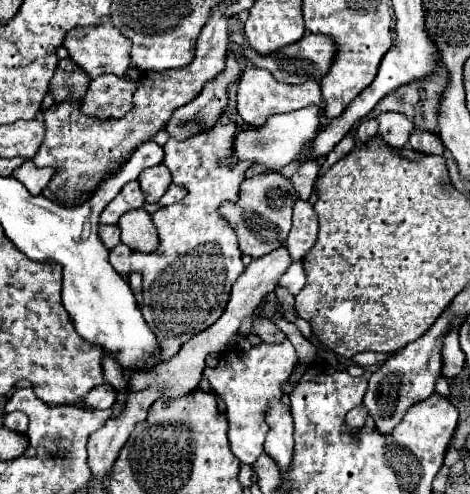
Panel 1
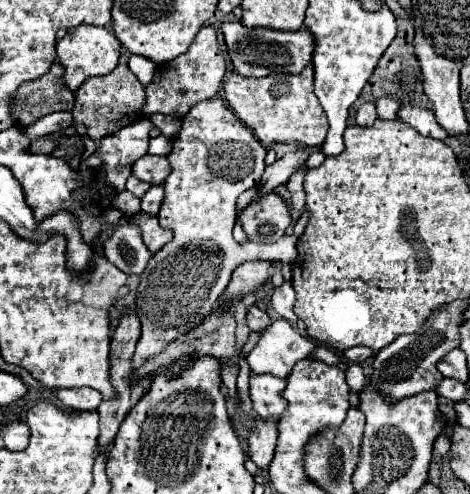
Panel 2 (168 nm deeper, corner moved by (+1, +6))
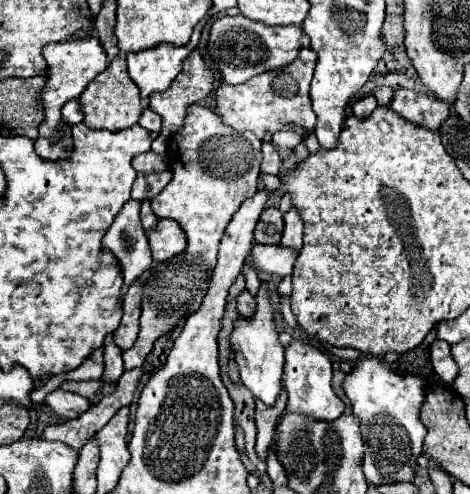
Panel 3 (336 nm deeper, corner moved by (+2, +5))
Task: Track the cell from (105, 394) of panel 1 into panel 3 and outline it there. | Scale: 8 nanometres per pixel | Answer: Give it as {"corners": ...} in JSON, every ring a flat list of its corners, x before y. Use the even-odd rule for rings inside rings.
{"corners":[[56,389,56,391,48,393,46,395,46,403,62,419,76,419,84,411,90,409,90,401,86,397,76,395,76,393,70,393,70,391,62,391,62,389]]}

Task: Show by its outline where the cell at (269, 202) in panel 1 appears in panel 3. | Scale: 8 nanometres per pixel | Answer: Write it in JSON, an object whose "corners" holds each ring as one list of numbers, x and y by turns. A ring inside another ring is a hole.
{"corners":[[266,207,260,215,260,221,254,229,254,237,256,243,272,243,276,245,282,237,282,229,284,229,284,219,280,209,276,207]]}

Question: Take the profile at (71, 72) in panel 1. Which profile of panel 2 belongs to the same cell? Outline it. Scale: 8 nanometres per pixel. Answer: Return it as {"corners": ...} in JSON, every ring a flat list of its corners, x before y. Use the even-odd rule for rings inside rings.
{"corners":[[53,64,45,76,17,88,11,98,11,116,17,126,27,126,51,112,73,108,73,92,63,84,61,76,63,68]]}

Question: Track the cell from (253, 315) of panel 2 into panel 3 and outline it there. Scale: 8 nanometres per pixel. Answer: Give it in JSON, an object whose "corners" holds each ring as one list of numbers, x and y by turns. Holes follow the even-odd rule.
{"corners":[[244,291,244,293,236,299,236,303,238,303,238,313,240,313,240,317,248,319,248,317,254,315,254,311,256,311,256,301,254,301,254,297,252,297,248,291]]}

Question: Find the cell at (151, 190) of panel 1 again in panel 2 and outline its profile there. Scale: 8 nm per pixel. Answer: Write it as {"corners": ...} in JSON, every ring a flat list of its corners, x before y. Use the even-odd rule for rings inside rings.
{"corners":[[145,154,133,164,133,176,137,176,147,184,163,184,169,172,171,172,171,166,165,156]]}

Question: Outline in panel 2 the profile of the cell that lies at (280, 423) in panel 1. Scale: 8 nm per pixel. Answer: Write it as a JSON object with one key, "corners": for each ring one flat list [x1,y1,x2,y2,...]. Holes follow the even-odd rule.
{"corners":[[251,374,251,400,253,410,263,418,281,418,287,410,287,400,281,392,285,388,285,378,273,374]]}

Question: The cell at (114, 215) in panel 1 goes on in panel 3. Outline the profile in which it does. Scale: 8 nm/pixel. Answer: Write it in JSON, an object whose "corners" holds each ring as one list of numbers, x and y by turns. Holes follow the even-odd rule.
{"corners":[[162,171,162,173,152,173,152,175,138,175,134,185,132,185,132,199,136,201,144,201,144,199,152,199,154,195,158,195,166,183,170,181,170,173]]}

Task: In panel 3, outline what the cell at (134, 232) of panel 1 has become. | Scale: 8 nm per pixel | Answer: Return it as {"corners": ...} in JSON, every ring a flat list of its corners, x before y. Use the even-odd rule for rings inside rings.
{"corners":[[160,219,156,223,156,227,146,231,150,249,152,249,152,259,154,261,166,261,178,253,182,253,182,249,186,249,186,237,180,229,180,225,172,219]]}

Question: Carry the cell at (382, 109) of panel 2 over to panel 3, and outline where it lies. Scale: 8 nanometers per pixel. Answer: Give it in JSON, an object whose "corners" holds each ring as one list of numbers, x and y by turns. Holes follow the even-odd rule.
{"corners":[[376,87,372,95,376,97,378,105,386,105,386,107,388,107,388,105,390,105,390,101,392,101,392,95,394,95,394,91,392,91,390,87]]}

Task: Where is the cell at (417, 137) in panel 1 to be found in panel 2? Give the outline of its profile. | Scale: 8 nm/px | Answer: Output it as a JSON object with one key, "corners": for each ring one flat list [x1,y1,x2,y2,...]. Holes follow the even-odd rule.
{"corners":[[403,104,399,108,399,118,403,122,407,122,409,126,413,126,423,136,437,138,437,140,447,138,447,132,443,132,443,128,439,128,439,124,435,120,435,114,427,108,415,108,413,104]]}

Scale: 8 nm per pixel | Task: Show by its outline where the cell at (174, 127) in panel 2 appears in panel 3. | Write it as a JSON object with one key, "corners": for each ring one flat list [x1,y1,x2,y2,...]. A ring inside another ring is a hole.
{"corners":[[144,109,144,113,142,113,142,117,140,117,138,125,140,125,140,127,144,127,144,129,148,129,148,131,152,131,152,133,160,133,162,117,160,117,158,113,150,111,150,109]]}

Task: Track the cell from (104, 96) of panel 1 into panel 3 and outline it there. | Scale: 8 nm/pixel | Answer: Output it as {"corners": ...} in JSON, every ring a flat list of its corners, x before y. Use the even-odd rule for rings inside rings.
{"corners":[[124,53,112,59,112,63,106,67,104,73,100,73,78,97,80,107,84,111,84,125,90,129,108,129,108,131,120,131,126,127,132,127,138,123,142,111,144,111,144,101,140,97,140,89,136,83,130,79,126,71,126,57]]}

